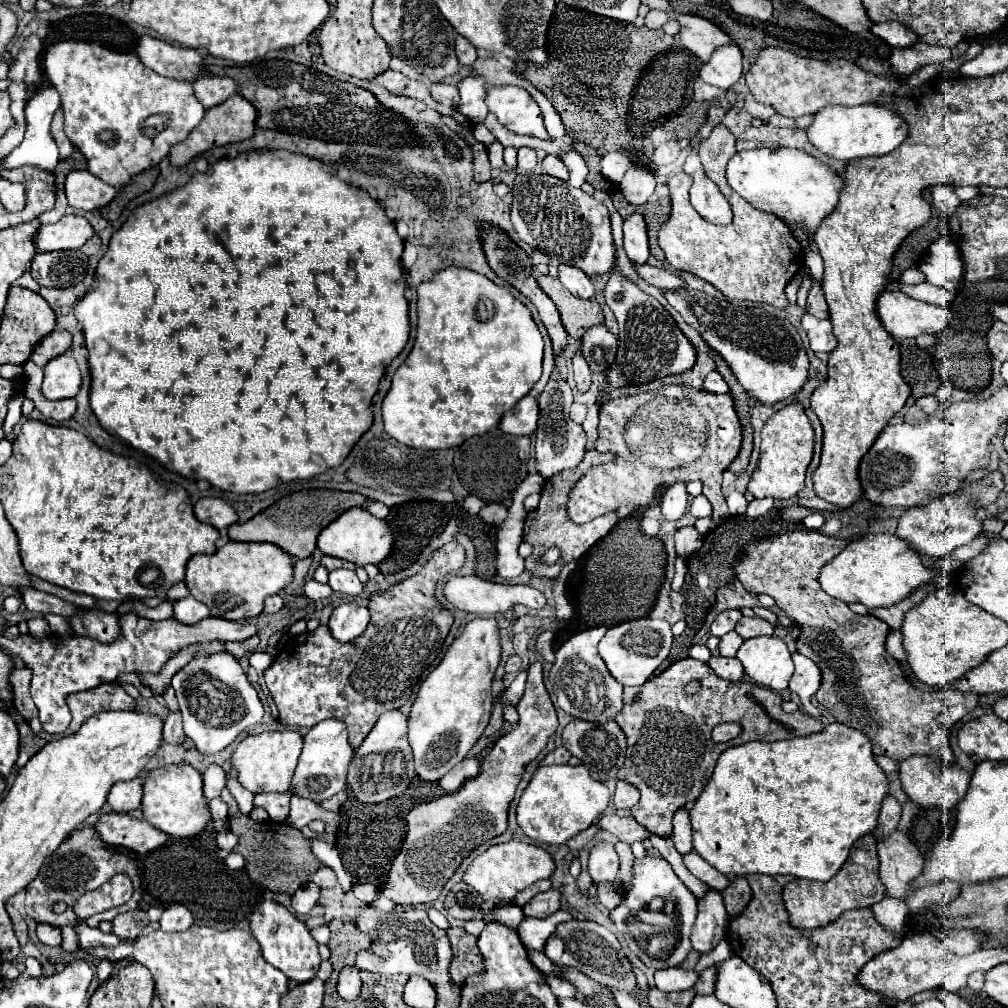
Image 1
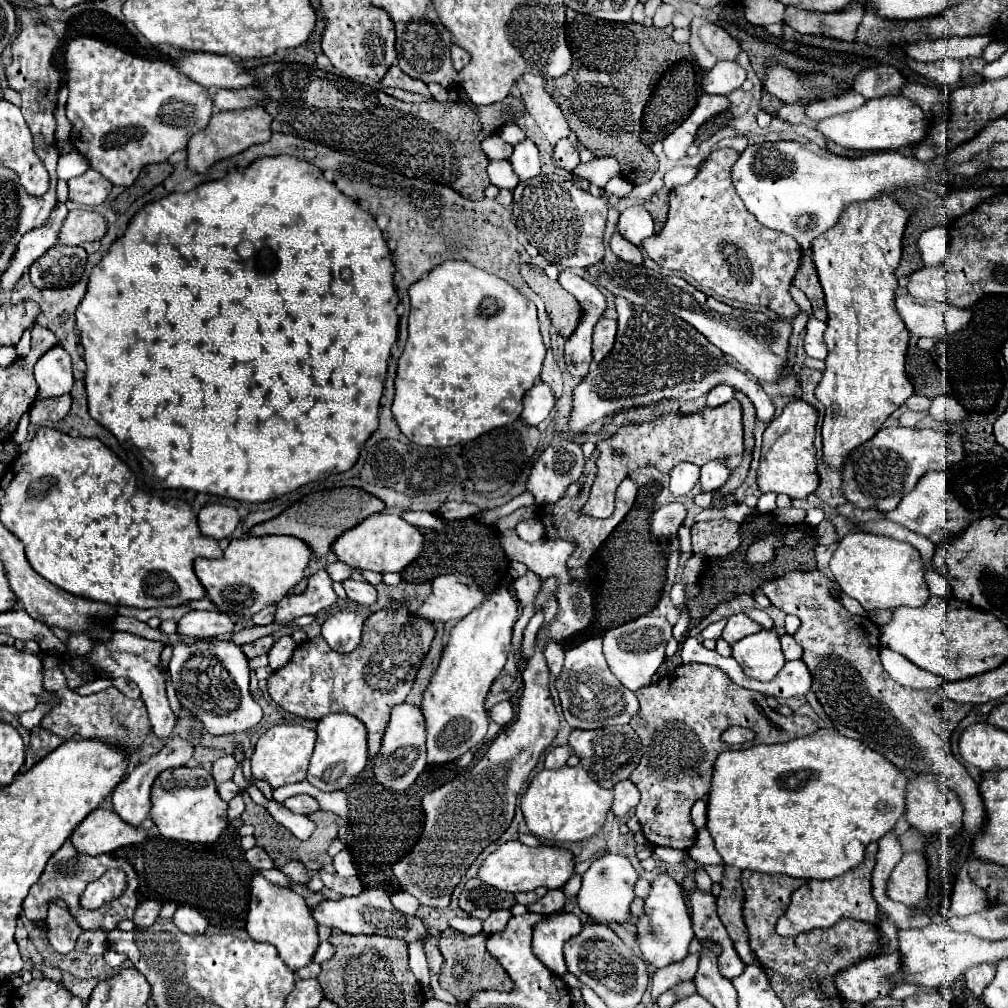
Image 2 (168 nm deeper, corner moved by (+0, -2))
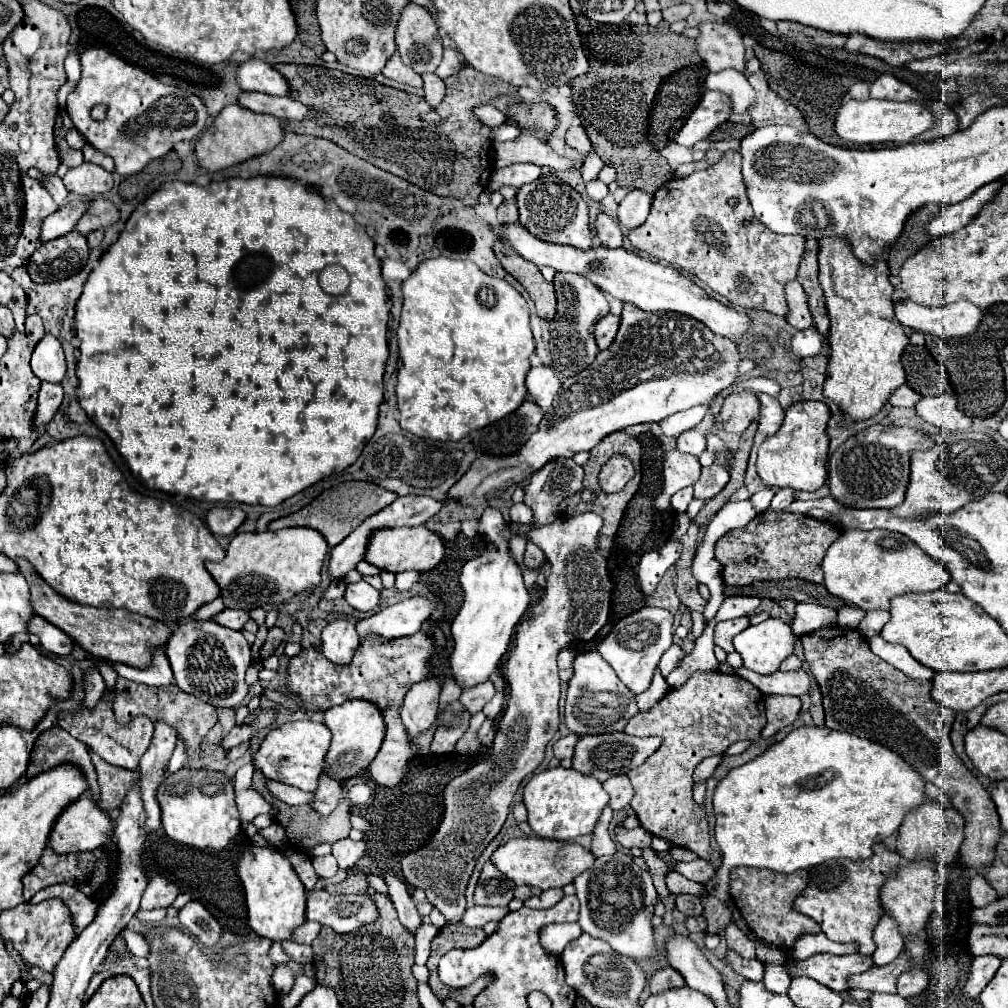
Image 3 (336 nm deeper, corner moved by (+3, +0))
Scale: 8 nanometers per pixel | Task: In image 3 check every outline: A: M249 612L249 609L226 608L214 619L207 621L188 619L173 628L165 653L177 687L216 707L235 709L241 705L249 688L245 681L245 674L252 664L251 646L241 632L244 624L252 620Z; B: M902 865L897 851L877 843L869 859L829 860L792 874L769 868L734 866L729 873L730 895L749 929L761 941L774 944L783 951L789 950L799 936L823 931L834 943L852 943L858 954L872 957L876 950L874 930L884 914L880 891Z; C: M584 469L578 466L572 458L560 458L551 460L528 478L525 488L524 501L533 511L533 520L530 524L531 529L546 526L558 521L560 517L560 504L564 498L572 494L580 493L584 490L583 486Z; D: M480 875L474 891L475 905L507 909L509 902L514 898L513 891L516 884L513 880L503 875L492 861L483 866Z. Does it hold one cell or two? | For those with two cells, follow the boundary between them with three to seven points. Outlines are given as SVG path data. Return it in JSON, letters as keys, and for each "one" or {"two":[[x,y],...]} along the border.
{"A":{"two":[[213,619],[227,627],[240,630]]},"B":{"two":[[808,869],[808,884],[794,900],[793,905],[801,913],[811,917],[821,930]]},"C":"one","D":"one"}

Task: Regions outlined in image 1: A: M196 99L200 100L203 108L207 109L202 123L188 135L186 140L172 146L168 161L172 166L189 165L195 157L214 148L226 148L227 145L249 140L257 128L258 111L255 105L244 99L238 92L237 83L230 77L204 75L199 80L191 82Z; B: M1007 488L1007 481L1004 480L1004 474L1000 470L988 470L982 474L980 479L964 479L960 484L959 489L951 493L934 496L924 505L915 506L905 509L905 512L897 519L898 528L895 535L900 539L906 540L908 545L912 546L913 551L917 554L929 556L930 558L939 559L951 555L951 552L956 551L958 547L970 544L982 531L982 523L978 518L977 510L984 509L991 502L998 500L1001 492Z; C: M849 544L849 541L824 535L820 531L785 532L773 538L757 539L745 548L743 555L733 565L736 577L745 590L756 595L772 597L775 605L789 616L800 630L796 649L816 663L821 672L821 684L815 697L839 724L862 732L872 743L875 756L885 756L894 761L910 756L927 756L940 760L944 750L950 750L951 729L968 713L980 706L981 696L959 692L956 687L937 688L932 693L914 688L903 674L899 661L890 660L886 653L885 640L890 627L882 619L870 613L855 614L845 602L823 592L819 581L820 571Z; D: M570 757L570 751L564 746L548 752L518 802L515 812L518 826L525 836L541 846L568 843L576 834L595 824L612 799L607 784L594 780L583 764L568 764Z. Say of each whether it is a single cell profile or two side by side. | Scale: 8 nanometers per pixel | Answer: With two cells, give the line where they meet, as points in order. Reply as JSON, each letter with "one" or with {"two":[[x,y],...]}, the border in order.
{"A":{"two":[[237,92],[222,101],[207,109]]},"B":"one","C":"one","D":{"two":[[567,763],[542,765],[540,767]]}}

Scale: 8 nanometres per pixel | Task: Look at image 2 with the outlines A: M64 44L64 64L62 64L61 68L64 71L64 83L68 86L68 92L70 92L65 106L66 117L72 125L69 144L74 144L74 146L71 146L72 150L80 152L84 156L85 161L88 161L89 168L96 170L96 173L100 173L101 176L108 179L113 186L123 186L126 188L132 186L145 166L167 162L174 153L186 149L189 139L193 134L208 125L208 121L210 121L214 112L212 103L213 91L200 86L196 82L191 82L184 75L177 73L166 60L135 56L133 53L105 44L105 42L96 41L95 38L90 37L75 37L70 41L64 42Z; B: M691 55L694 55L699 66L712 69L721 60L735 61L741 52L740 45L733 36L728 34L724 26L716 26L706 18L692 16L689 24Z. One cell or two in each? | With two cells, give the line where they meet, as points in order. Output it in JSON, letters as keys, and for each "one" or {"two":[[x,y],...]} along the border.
{"A":"one","B":"one"}

